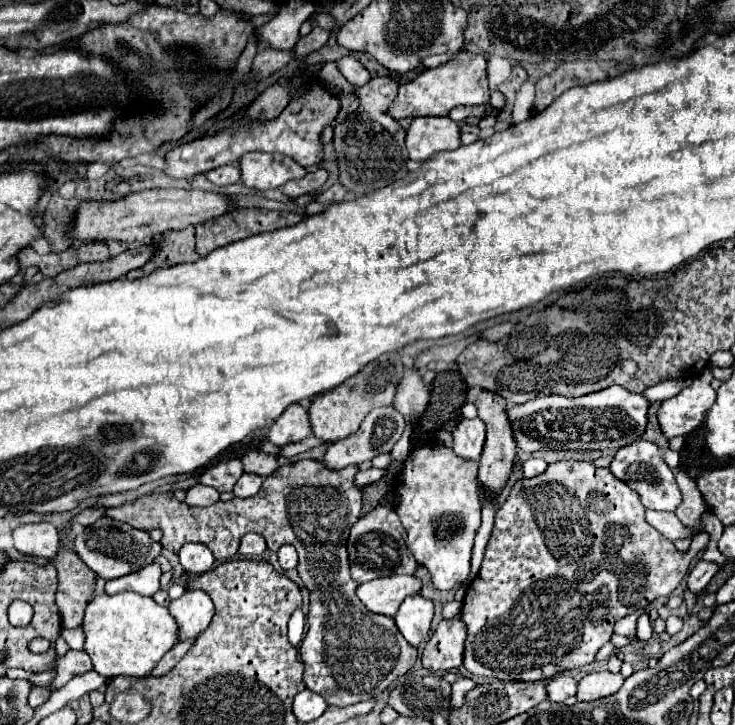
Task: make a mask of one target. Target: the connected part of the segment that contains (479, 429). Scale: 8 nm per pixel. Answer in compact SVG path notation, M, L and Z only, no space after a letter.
M462 418L462 422L454 430L454 452L460 458L478 460L484 448L484 422L480 418Z

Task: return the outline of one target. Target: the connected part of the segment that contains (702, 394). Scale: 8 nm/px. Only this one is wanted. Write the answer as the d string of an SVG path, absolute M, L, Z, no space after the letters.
M706 368L694 376L692 386L662 402L658 410L658 422L666 438L686 436L702 424L704 416L716 402L716 390L710 386L710 382L712 372Z

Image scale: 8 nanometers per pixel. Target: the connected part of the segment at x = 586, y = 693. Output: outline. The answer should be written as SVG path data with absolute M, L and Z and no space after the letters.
M610 670L590 672L578 682L578 694L576 696L580 702L600 700L600 698L606 698L606 696L618 692L622 684L624 684L624 678L620 672L618 674L614 674Z

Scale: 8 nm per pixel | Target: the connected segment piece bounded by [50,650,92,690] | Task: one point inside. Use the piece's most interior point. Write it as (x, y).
(75, 662)

